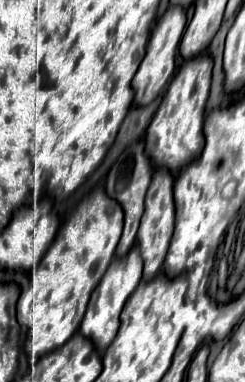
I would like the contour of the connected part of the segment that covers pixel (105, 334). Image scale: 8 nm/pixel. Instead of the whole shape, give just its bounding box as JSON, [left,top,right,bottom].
[81,244,143,352]

